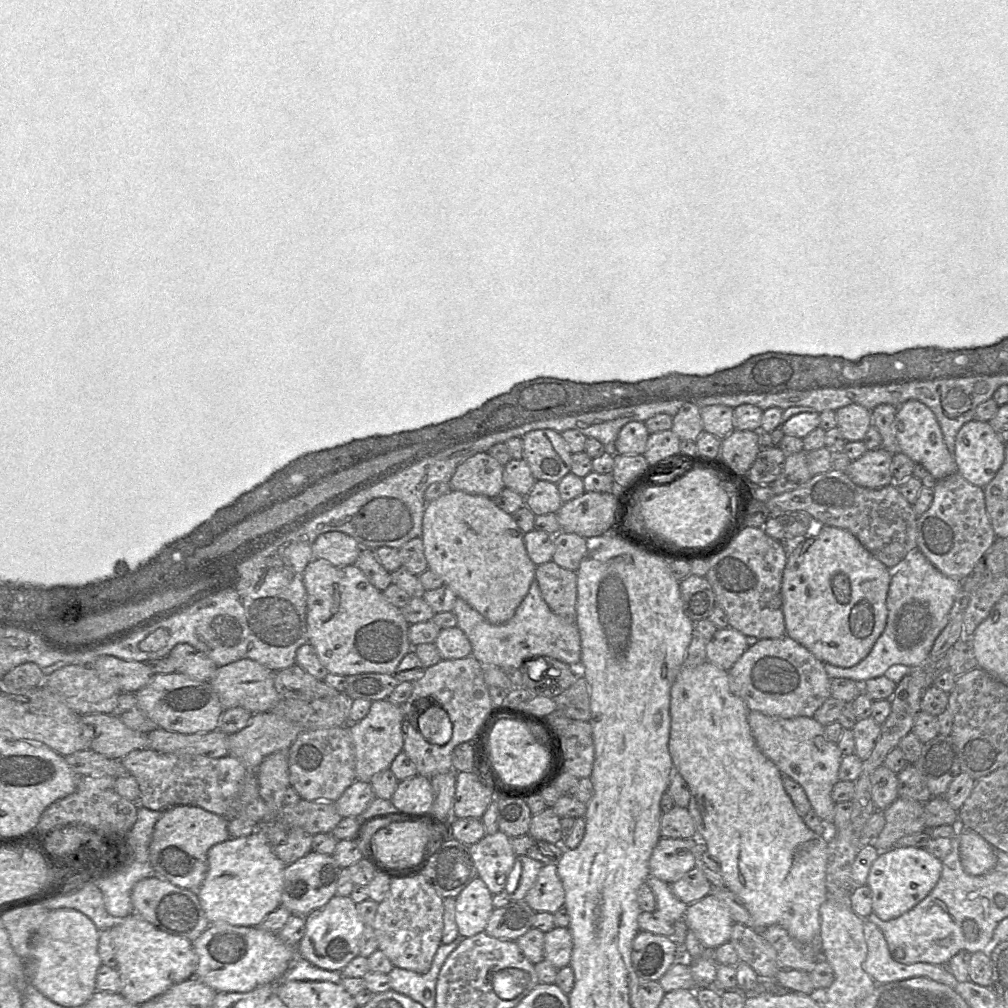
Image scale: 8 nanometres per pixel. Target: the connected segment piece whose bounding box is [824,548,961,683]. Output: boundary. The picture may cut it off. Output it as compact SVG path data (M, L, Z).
M918 548L912 549L905 559L893 569L895 574L891 578L886 598L888 614L885 629L876 640L870 653L855 666L843 668L824 663L829 678L849 678L863 683L869 679L883 676L893 665L905 665L913 669L922 664L929 656L935 640L948 623L950 610L961 588L961 581L943 575Z

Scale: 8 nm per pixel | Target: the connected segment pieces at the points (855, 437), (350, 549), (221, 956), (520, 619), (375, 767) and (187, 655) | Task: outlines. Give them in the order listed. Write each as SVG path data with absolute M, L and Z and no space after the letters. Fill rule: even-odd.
M849 404L835 413L837 428L846 441L863 441L867 430L872 425L871 411L858 404Z
M338 531L319 535L313 545L313 559L324 559L334 566L353 565L361 551L358 542Z
M225 922L211 923L192 943L198 959L193 978L216 992L249 992L259 986L280 981L295 956L299 956L296 946L284 942L277 933Z
M533 579L529 591L516 609L514 616L505 623L491 624L476 609L471 607L466 601L457 598L452 612L457 618L457 627L467 635L472 646L472 656L482 665L495 665L499 668L519 669L522 664L534 657L548 656L564 662L571 667L578 667L581 660L580 633L575 621L564 619L555 614L542 597L538 581Z
M388 699L372 701L370 710L363 719L349 724L355 748L356 780L370 782L373 775L390 768L394 758L403 750L403 715L400 705Z
M186 643L176 645L167 657L174 662L176 672L195 680L210 681L217 670L212 660Z

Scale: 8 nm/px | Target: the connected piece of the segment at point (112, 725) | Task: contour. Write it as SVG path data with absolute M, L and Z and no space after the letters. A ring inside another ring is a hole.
M114 714L81 715L81 720L94 730L90 750L108 758L121 760L134 750L148 748L148 733L128 728Z

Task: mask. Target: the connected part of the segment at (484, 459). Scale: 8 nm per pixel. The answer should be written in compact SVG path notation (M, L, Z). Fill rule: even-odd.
M478 453L461 463L449 484L451 490L493 498L504 486L504 466L489 453Z

